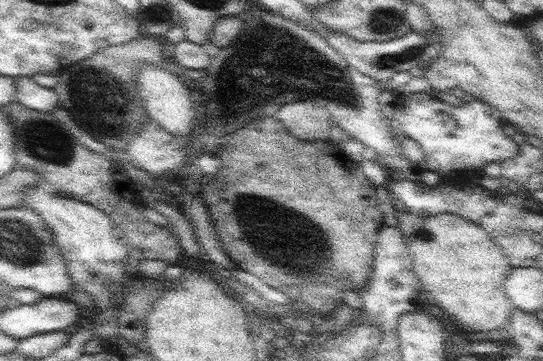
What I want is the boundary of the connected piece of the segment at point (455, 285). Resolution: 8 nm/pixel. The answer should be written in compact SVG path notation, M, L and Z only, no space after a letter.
M399 213L397 229L411 251L413 273L423 283L423 291L429 291L433 305L453 315L471 335L483 337L489 331L503 329L511 323L515 307L505 295L505 279L511 273L509 259L503 249L479 227L471 225L469 219L459 215L411 215Z

